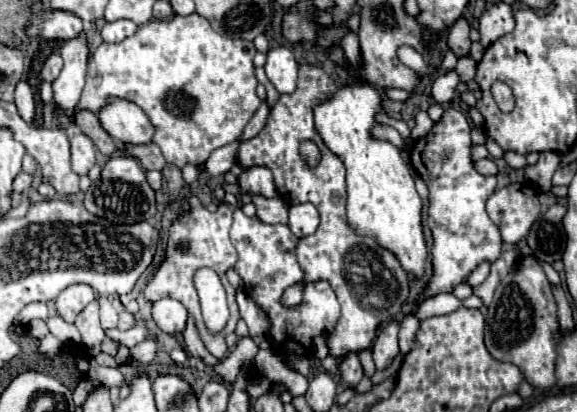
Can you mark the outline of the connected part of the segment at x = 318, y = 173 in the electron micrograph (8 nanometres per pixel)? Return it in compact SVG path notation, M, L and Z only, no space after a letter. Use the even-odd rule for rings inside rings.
M301 65L299 83L295 93L279 95L277 103L271 107L267 125L263 131L243 141L237 153L237 165L249 169L253 165L263 165L273 171L275 187L285 203L313 203L321 215L317 227L317 251L313 251L313 273L305 273L307 281L325 279L331 283L337 299L341 303L341 319L333 335L327 335L329 351L341 357L349 351L361 351L371 347L377 327L393 319L409 297L409 277L399 265L399 259L383 249L375 237L363 237L347 225L347 193L345 193L345 167L343 163L323 145L321 137L313 127L313 105L327 99L337 89L335 81L317 65ZM309 139L317 143L321 151L321 161L309 167L299 151L299 145Z

